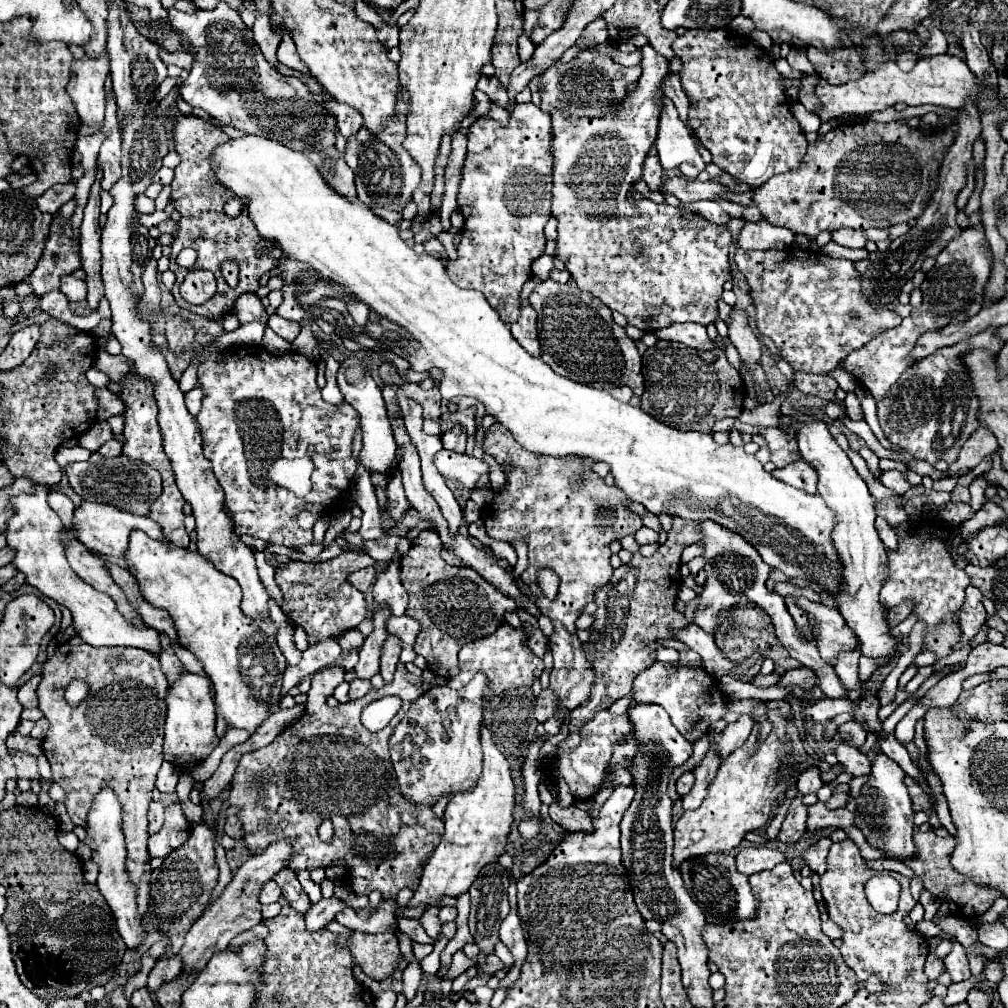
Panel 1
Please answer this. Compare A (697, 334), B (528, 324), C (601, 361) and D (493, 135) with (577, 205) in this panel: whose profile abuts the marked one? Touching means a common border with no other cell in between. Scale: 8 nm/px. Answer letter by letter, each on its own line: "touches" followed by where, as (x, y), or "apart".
A: touches (681, 322)
B: apart
C: touches (593, 295)
D: touches (552, 162)

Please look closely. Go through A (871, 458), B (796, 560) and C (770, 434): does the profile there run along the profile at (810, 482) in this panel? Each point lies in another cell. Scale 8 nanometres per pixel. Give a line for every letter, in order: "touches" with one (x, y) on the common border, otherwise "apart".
A: apart
B: touches (791, 485)
C: touches (789, 463)

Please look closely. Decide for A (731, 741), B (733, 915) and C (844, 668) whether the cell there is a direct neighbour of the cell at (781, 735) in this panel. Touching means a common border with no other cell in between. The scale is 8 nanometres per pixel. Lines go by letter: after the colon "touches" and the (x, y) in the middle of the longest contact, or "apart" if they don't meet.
A: touches (741, 745)
B: touches (702, 854)
C: apart

